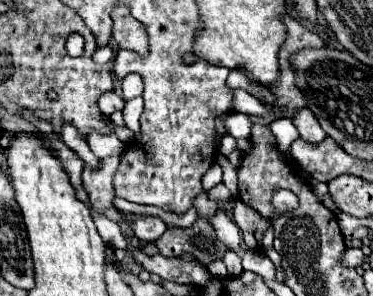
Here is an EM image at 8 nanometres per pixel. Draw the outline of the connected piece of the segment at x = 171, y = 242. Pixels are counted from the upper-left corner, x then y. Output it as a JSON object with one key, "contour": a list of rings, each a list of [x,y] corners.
{"contour":[[[204,202],[202,206],[194,206],[200,214],[198,222],[190,228],[168,228],[164,236],[156,240],[156,246],[162,256],[182,256],[192,254],[200,264],[208,266],[214,260],[222,260],[228,248],[216,238],[212,226],[208,224],[208,216],[212,216],[220,206],[214,202]]]}

